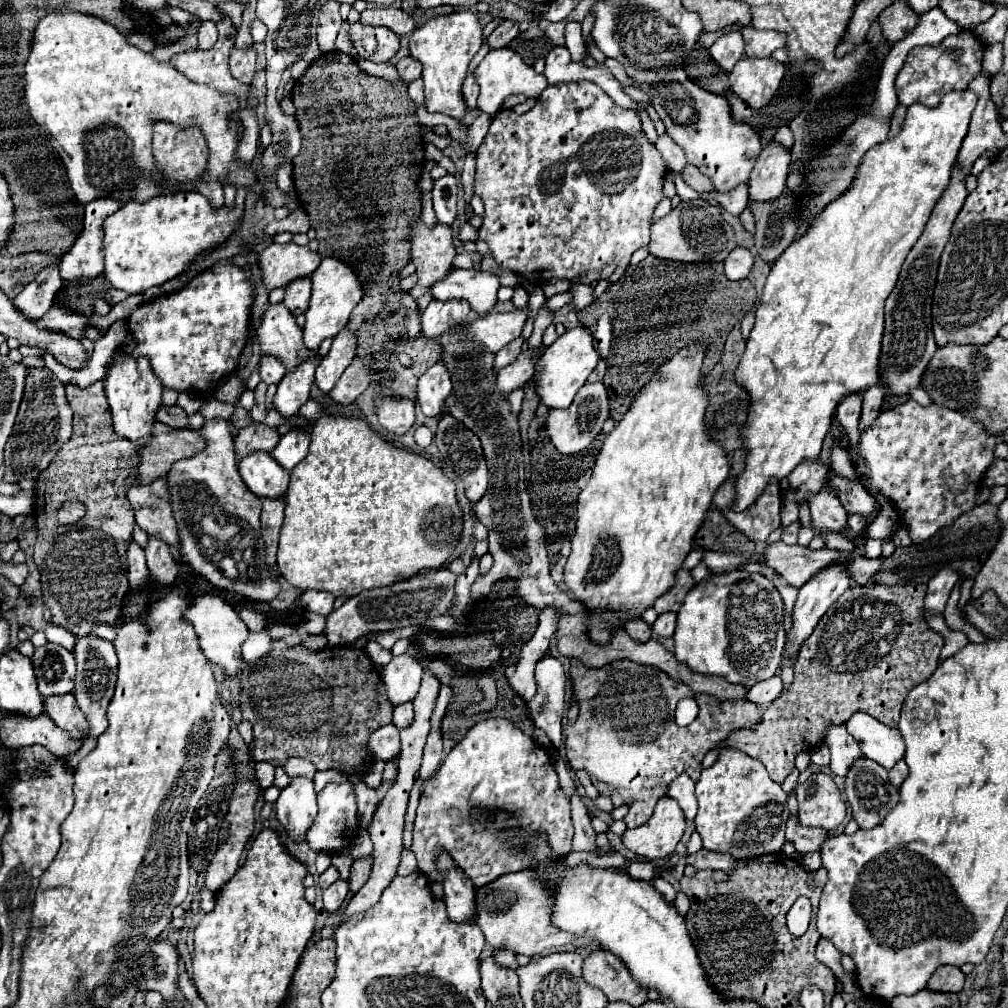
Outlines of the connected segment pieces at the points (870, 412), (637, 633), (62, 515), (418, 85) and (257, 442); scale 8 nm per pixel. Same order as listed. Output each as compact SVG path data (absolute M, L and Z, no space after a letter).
M873 385L863 393L863 413L861 413L861 429L867 427L867 423L873 423L875 417L881 411L881 403L885 397L885 389L881 385Z
M635 619L631 623L625 623L625 631L631 635L631 639L641 641L641 643L645 643L645 641L649 641L653 637L651 627L643 619Z
M69 499L63 505L63 509L59 509L57 525L75 525L83 517L85 517L85 505L81 501L77 501L77 499Z
M417 79L417 81L413 81L413 83L409 85L409 97L411 97L417 105L423 105L423 103L425 103L425 99L423 99L423 81L421 81L421 79Z
M251 423L245 429L241 429L239 435L235 437L237 461L255 451L273 451L277 443L279 443L279 433L275 433L275 427Z

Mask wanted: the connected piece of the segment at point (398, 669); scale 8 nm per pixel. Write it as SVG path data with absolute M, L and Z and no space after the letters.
M409 655L393 657L381 669L381 677L385 683L389 703L397 707L407 701L413 701L421 687L421 675L423 675L423 667L413 657Z

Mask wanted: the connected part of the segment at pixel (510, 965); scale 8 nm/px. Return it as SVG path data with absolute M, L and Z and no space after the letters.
M497 947L491 955L495 959L495 963L499 967L505 967L505 969L517 969L517 959L515 959L515 953L511 951L505 951L503 947Z

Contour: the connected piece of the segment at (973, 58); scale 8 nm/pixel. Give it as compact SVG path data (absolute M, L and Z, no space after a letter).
M969 29L959 31L957 35L949 35L939 47L923 45L923 47L911 49L895 81L899 103L905 107L913 103L935 107L945 93L967 89L969 83L981 73L983 51L985 51L985 45Z

